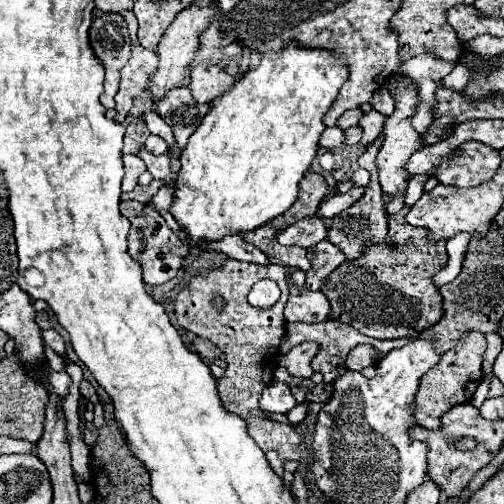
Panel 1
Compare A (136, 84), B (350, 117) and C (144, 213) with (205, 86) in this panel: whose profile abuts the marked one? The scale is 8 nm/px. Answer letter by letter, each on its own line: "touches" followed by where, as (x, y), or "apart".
A: apart
B: apart
C: apart

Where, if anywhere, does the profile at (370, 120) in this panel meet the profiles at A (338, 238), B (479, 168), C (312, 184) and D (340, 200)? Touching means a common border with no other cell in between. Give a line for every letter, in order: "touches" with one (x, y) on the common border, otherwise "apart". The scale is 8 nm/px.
A: touches (375, 139)
B: apart
C: apart
D: apart

